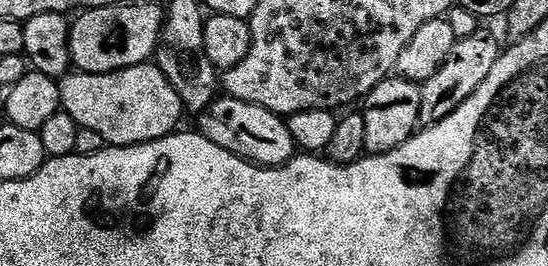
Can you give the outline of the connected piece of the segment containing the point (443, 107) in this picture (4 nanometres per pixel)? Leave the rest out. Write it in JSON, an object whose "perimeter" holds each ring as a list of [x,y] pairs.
{"perimeter":[[[478,34],[466,40],[458,40],[453,45],[451,54],[447,54],[447,62],[443,62],[443,66],[439,66],[439,70],[429,80],[426,80],[421,88],[420,123],[432,126],[443,122],[443,118],[447,118],[452,112],[459,110],[459,106],[463,106],[463,102],[467,102],[467,98],[471,98],[471,94],[475,94],[475,90],[485,81],[487,74],[491,74],[502,51],[502,45],[497,45],[491,37],[484,36],[484,34]]]}

